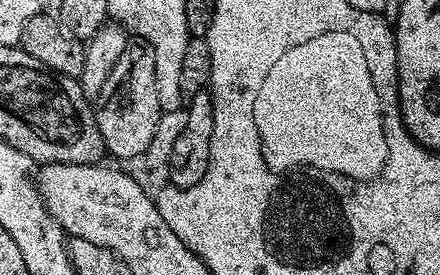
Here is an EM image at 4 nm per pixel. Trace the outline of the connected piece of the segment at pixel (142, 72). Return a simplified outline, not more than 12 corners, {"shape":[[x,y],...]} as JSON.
{"shape":[[126,45],[95,99],[110,155],[144,156],[163,113],[155,52]]}

